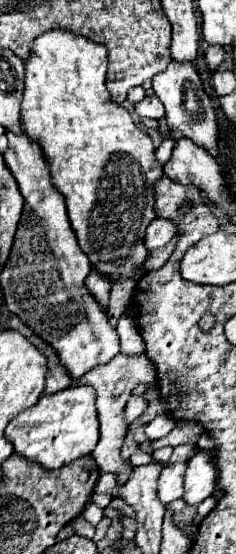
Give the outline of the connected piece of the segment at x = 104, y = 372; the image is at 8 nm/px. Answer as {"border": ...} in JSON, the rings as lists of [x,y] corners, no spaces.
{"border":[[[146,354],[118,358],[118,360],[110,360],[108,364],[96,366],[90,372],[86,372],[86,376],[80,378],[80,384],[88,384],[96,390],[96,406],[98,406],[98,418],[100,418],[100,442],[96,444],[92,456],[98,462],[100,472],[112,472],[116,474],[116,484],[122,486],[126,484],[126,480],[130,478],[132,468],[128,466],[128,462],[120,456],[120,448],[124,444],[124,438],[128,434],[128,424],[124,420],[124,406],[134,390],[136,384],[150,384],[154,382],[154,364],[150,364],[150,360],[146,360]]]}

